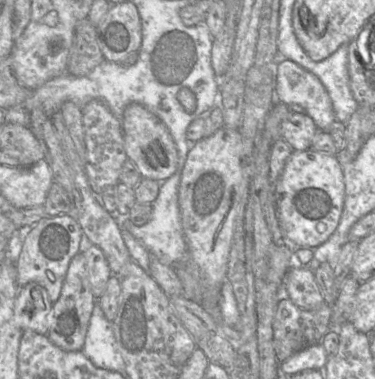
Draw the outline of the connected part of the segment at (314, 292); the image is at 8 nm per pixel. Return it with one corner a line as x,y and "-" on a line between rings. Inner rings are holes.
291,266
283,280
283,287
288,298
302,309
313,310
324,302
314,271
307,266

